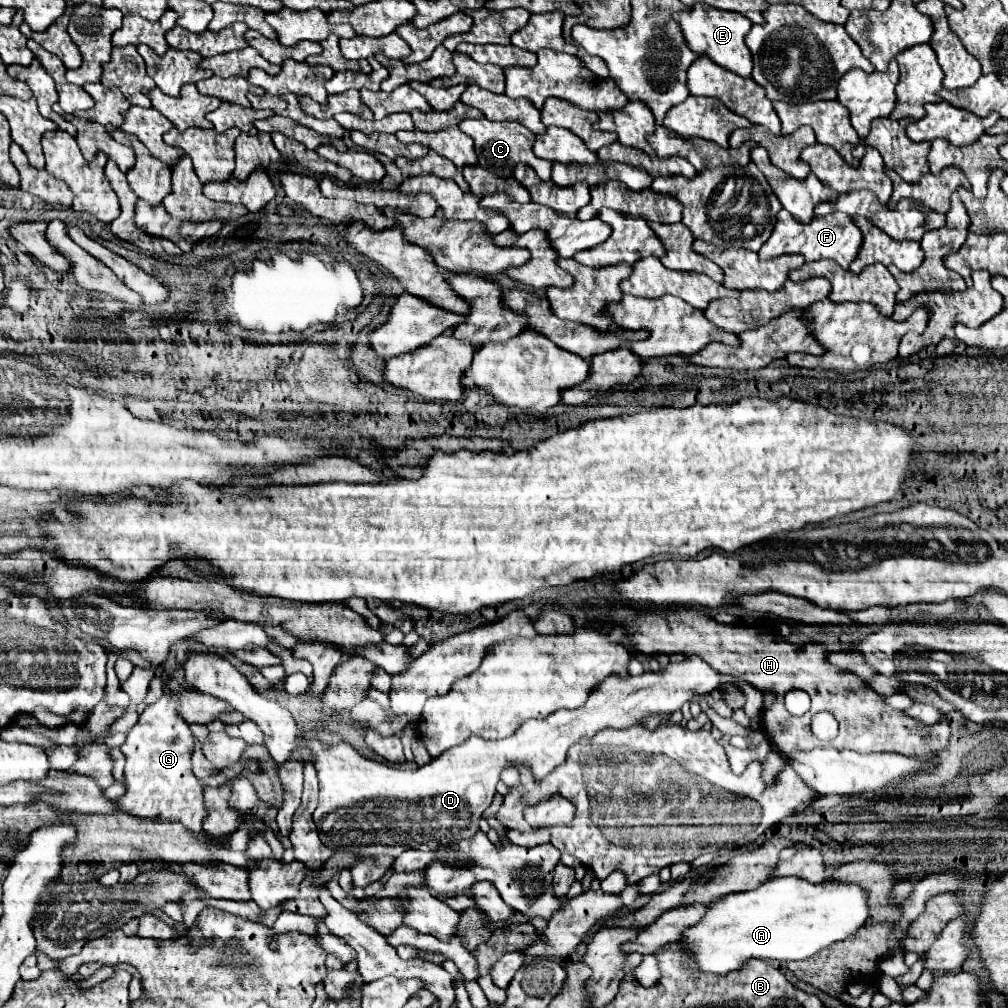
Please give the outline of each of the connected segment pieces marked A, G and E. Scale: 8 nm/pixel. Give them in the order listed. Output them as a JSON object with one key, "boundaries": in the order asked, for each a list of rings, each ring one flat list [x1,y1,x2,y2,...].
{"boundaries":[[[773,877,769,883,753,891,731,893,723,901,717,901,711,911,707,911,705,919,691,927,683,935,683,951,695,955,695,967,701,967,707,973,725,975,745,959,775,959,775,961,793,961,793,959,809,959,811,955,823,951,825,947,843,941,855,935,861,927,865,927,869,919,869,893,857,883,841,883,825,879,821,883,809,883,799,877]],[[169,687,157,703,149,705,141,715,137,725,129,731,127,741,121,745,125,753,125,787,127,793,119,799,119,807,125,813,145,819,165,819,179,821,191,831,199,833,205,817,205,807,201,803,201,791,197,777,191,767,191,751,195,737,189,723,179,715,179,693]],[[697,3,687,13,677,13,675,21,681,25,683,37,691,51,695,51,699,55,705,53,709,59,713,59,721,67,725,67,737,75,751,77,753,63,751,63,751,51,745,45,745,35,749,33,753,23,749,23,749,19,745,15,721,11,721,9,713,9,703,3]]]}

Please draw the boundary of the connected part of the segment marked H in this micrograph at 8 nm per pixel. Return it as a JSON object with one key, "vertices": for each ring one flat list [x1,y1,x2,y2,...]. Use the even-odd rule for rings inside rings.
{"vertices":[[677,609,677,611,649,611,649,615,637,615,633,619,633,611,621,611,621,623,625,623,625,631,633,635,633,647,647,655,685,655,685,657,701,657,707,665,711,665,717,673,729,675,737,681,745,681,759,689,763,695,773,695,773,703,763,709,761,713,761,729,767,737,767,741,781,753,789,755,795,751,811,751,813,747,821,745,815,735,811,733,811,717,819,711,829,711,839,721,839,737,831,743,835,749,853,749,857,753,873,753,873,751,897,751,903,755,925,755,931,751,943,751,949,745,949,721,939,721,935,725,927,725,919,719,909,717,905,711,893,709,885,703,885,695,873,691,859,675,851,671,841,671,835,665,829,663,827,651,823,643,811,643,797,649,797,645,789,643,784,637,771,633,761,626,755,625,724,625,718,623,705,611,689,611,689,609],[789,689,803,689,811,695,811,709,803,717,793,717,787,713,783,705,783,693]]}

